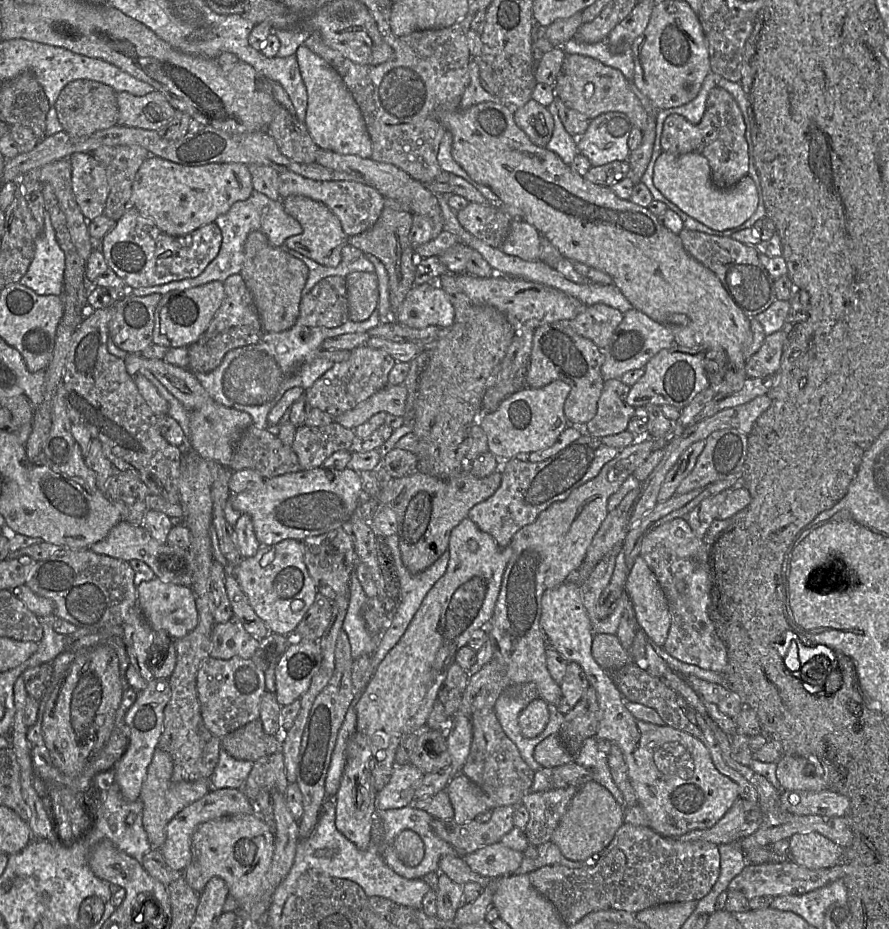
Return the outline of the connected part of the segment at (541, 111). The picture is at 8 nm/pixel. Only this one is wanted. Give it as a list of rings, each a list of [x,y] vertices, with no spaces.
[[[530,99],[513,111],[513,118],[533,144],[546,148],[554,131],[554,120],[546,107]]]

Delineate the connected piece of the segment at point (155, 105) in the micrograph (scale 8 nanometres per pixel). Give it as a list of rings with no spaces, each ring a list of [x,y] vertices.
[[[158,91],[144,96],[128,92],[117,93],[119,109],[118,125],[158,131],[169,123],[176,109]]]

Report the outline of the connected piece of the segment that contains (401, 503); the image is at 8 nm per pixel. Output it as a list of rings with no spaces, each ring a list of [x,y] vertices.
[[[416,470],[413,474],[393,479],[382,489],[377,499],[363,498],[359,505],[362,519],[371,524],[380,506],[391,508],[397,519],[397,533],[402,562],[411,574],[419,574],[448,551],[452,530],[464,519],[472,507],[487,500],[499,488],[499,470],[483,478],[465,471],[460,476],[443,480]]]

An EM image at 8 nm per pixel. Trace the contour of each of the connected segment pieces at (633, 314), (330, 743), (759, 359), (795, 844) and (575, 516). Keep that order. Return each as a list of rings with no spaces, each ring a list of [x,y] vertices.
[[[637,309],[627,311],[624,313],[624,318],[617,327],[609,346],[603,350],[602,377],[604,381],[620,379],[623,374],[630,370],[644,368],[659,351],[674,346],[674,336],[665,325],[656,322]]]
[[[341,631],[336,640],[334,650],[335,669],[327,686],[316,697],[307,719],[298,756],[296,783],[302,794],[303,815],[298,822],[299,839],[307,838],[313,831],[321,806],[327,798],[325,779],[330,766],[332,752],[335,747],[338,731],[341,728],[348,708],[353,701],[352,666],[354,659],[348,636]]]
[[[783,330],[766,335],[761,347],[746,361],[745,371],[748,377],[758,378],[778,373],[785,338]]]
[[[818,832],[796,833],[789,838],[789,858],[813,870],[840,863],[843,850]]]
[[[648,434],[621,449],[599,474],[575,489],[567,499],[551,504],[536,521],[512,538],[512,556],[505,569],[492,620],[487,627],[494,643],[494,659],[505,669],[508,687],[534,683],[538,695],[557,705],[562,691],[546,666],[546,644],[540,628],[541,600],[550,589],[571,580],[582,565],[587,550],[608,514],[608,500],[653,452],[654,439]]]

